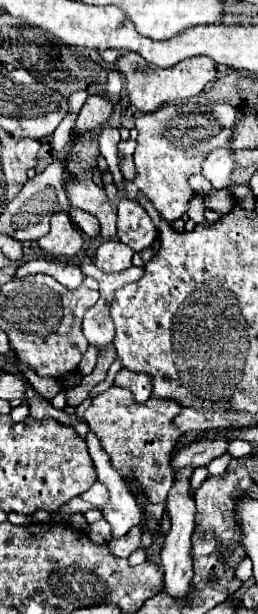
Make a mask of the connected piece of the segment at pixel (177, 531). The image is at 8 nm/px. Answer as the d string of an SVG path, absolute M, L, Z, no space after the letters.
M185 468L175 472L175 484L171 488L167 500L167 514L171 518L171 530L165 534L165 544L161 548L161 564L165 572L165 592L171 598L187 598L193 592L193 560L191 560L191 534L193 534L193 518L195 518L195 502L189 494L189 478L193 470Z

